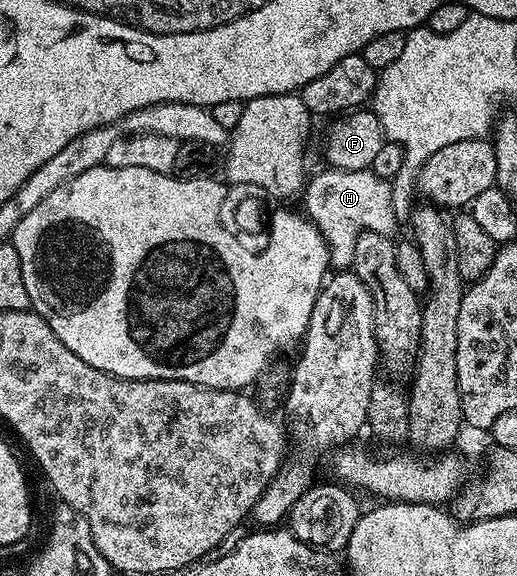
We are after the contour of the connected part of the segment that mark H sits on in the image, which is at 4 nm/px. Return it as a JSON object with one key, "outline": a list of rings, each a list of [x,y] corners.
{"outline":[[[324,168],[305,182],[302,191],[304,211],[308,219],[318,226],[327,241],[329,264],[338,271],[347,270],[353,261],[358,235],[364,231],[391,236],[398,219],[392,199],[391,184],[374,175],[371,169],[346,171]]]}

